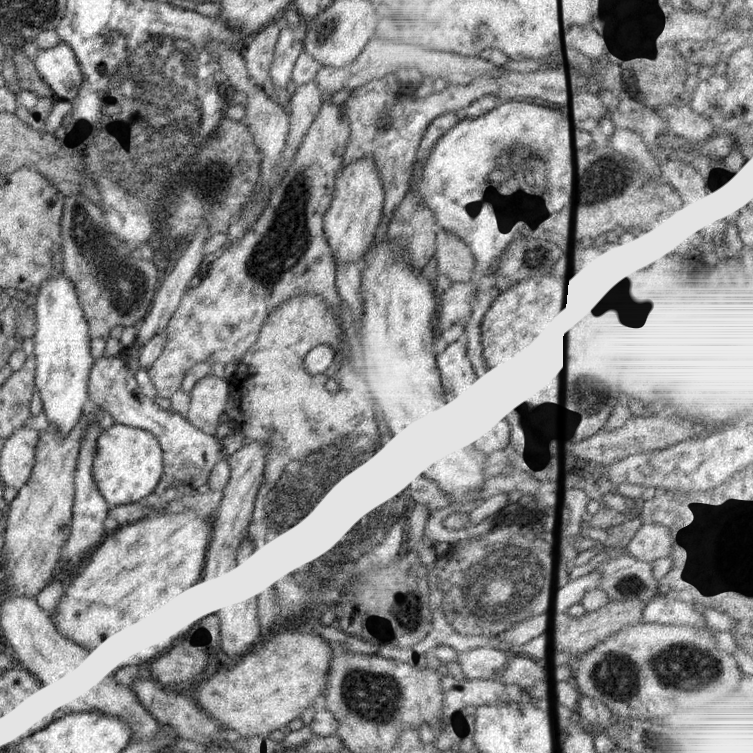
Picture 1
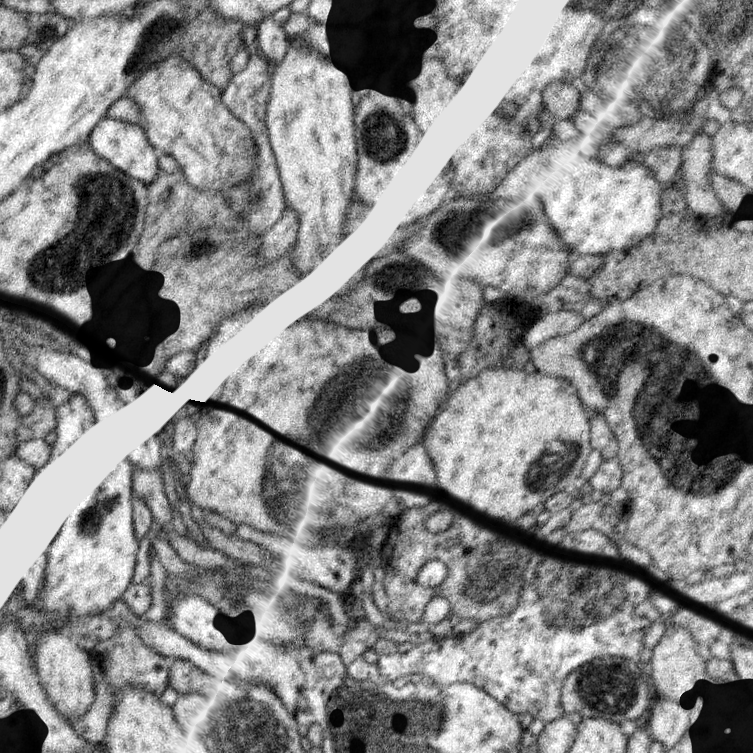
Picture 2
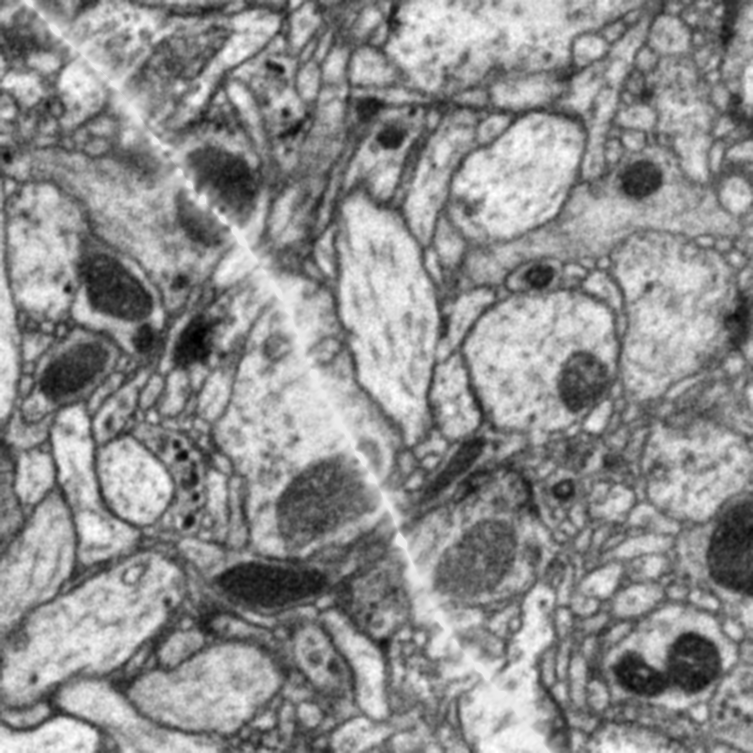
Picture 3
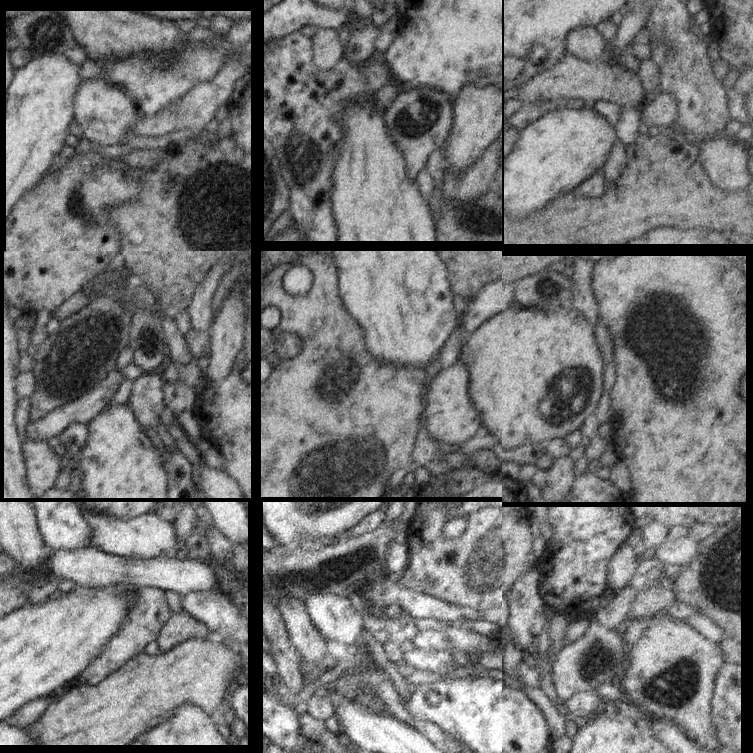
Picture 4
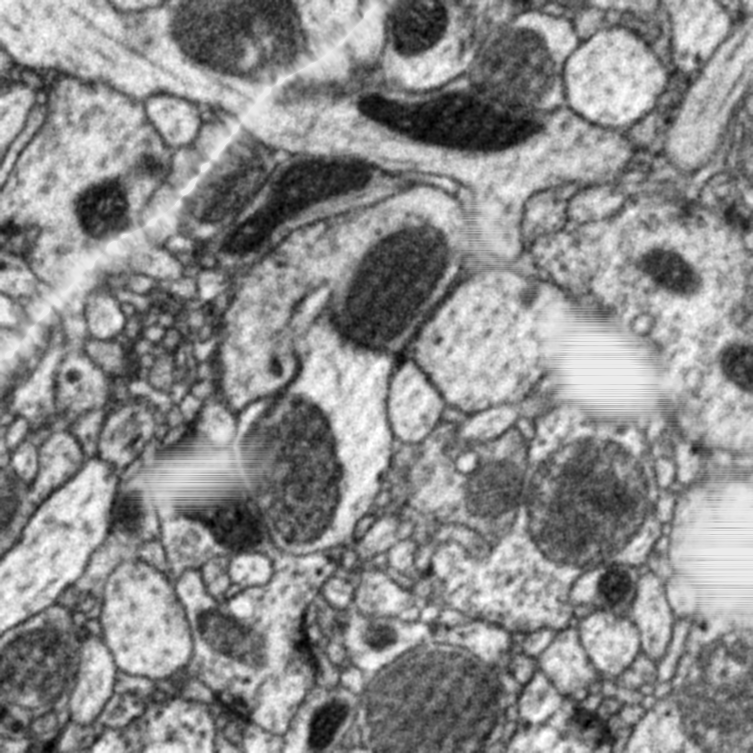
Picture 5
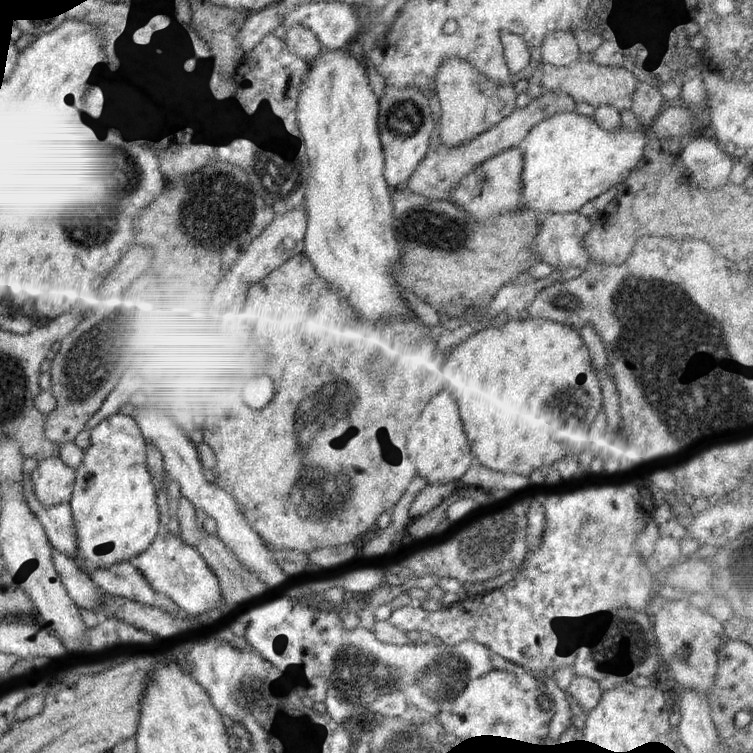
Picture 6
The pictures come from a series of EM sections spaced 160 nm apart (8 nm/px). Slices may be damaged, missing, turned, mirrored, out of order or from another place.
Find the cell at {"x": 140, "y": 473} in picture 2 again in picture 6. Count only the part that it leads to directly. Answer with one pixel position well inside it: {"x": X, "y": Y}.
{"x": 239, "y": 585}

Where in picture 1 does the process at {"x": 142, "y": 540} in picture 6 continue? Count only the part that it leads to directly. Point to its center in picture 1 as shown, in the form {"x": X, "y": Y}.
{"x": 128, "y": 467}

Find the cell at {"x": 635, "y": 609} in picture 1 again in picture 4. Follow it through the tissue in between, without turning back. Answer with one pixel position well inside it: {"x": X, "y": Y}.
{"x": 647, "y": 604}

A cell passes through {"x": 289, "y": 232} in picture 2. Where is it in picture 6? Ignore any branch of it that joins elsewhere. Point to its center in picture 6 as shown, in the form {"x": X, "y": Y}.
{"x": 284, "y": 239}

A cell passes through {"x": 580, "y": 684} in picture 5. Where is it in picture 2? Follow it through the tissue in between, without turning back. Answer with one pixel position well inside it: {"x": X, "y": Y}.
{"x": 556, "y": 739}

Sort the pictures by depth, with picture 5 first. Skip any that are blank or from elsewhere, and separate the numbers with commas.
5, 2, 6, 4, 3, 1

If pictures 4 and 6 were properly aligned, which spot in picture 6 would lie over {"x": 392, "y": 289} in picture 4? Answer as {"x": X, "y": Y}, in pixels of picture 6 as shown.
{"x": 379, "y": 303}

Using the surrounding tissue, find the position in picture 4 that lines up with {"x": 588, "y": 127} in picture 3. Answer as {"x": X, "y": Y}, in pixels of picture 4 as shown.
{"x": 592, "y": 124}

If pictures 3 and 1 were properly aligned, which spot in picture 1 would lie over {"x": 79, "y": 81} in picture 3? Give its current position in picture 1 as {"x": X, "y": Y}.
{"x": 70, "y": 67}

